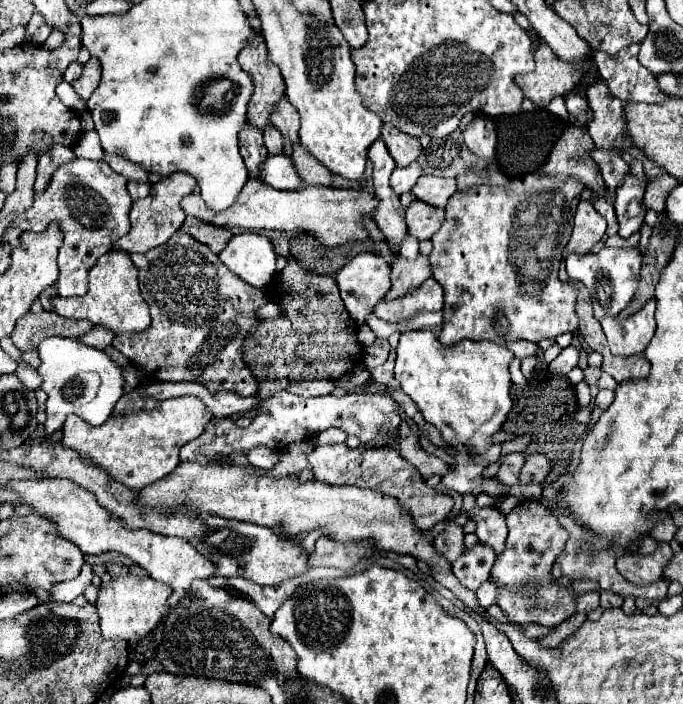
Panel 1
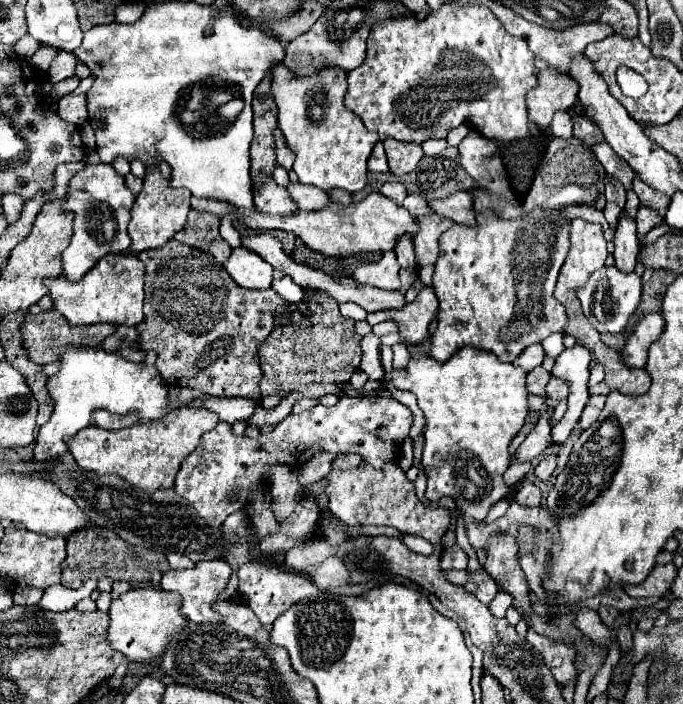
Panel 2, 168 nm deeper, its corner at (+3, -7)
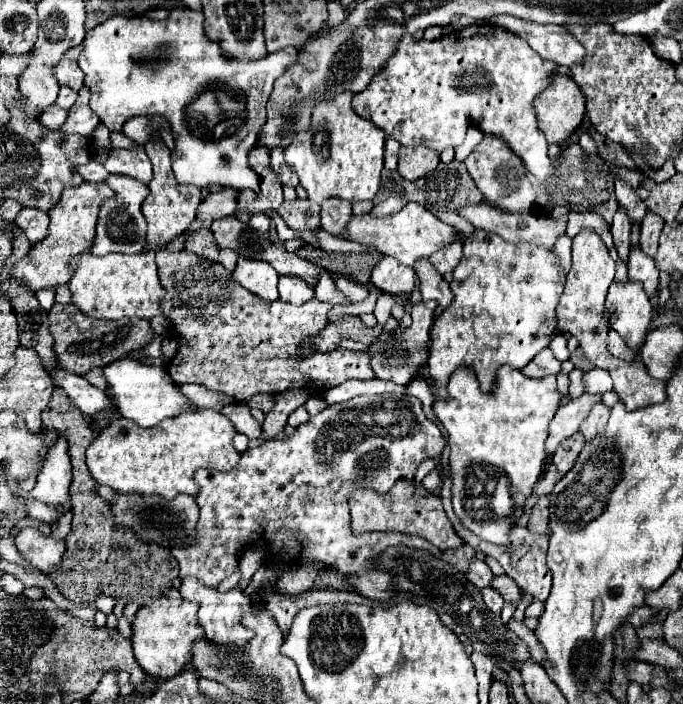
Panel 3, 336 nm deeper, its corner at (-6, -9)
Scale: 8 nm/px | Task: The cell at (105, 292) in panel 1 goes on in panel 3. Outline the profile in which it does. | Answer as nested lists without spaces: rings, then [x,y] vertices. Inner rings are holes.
[[[140,252],[140,254],[106,254],[106,256],[92,256],[92,254],[78,254],[72,262],[74,274],[68,282],[72,292],[72,304],[78,310],[92,318],[104,320],[120,320],[124,316],[138,316],[144,320],[152,320],[160,314],[158,306],[164,298],[164,288],[160,286],[154,252]]]

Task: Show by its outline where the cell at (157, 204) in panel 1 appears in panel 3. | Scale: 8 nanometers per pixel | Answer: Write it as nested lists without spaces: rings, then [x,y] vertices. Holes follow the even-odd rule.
[[[154,134],[146,142],[144,148],[146,148],[146,154],[148,154],[148,158],[152,162],[152,168],[154,168],[154,178],[148,184],[150,194],[142,204],[142,214],[148,222],[144,252],[148,252],[148,250],[164,248],[168,242],[178,238],[194,222],[196,208],[202,202],[202,192],[196,186],[186,186],[186,184],[176,182],[176,178],[172,174],[172,166],[170,166],[170,148],[164,144],[164,140],[158,134]]]

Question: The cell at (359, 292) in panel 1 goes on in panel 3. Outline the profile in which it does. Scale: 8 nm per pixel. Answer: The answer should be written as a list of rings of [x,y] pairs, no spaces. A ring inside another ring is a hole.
[[[384,256],[372,270],[372,284],[392,296],[408,296],[414,288],[414,282],[414,270],[390,256]]]

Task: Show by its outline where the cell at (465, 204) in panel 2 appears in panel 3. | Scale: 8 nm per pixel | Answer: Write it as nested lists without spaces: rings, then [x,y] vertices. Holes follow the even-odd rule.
[[[488,202],[466,204],[458,210],[458,214],[470,220],[476,228],[482,228],[490,234],[498,234],[508,242],[530,240],[538,242],[546,248],[554,248],[556,238],[566,230],[566,218],[552,220],[550,216],[532,216],[532,214],[508,214]]]

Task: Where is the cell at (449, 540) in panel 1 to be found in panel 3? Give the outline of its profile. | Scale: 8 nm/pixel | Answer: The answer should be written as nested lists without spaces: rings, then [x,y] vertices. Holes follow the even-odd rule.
[[[472,558],[472,560],[470,560],[470,564],[468,564],[466,578],[468,578],[474,586],[478,586],[478,588],[486,588],[486,586],[490,586],[490,580],[492,580],[494,576],[492,576],[490,568],[488,568],[482,560]]]

